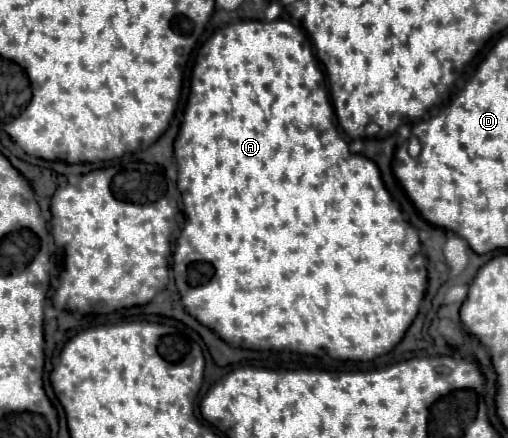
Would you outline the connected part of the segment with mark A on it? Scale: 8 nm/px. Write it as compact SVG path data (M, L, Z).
M276 19L272 23L240 20L212 35L200 47L190 77L190 95L184 111L184 121L174 141L178 189L182 195L186 223L174 245L172 273L180 303L186 313L190 313L232 347L250 351L288 349L302 355L328 355L340 361L372 361L374 357L388 353L404 337L406 329L414 321L426 291L426 257L422 255L418 231L402 219L402 211L390 199L380 179L378 167L370 159L352 155L348 151L348 143L340 137L340 131L334 123L332 105L322 87L322 79L324 75L312 53L310 39L286 19Z

